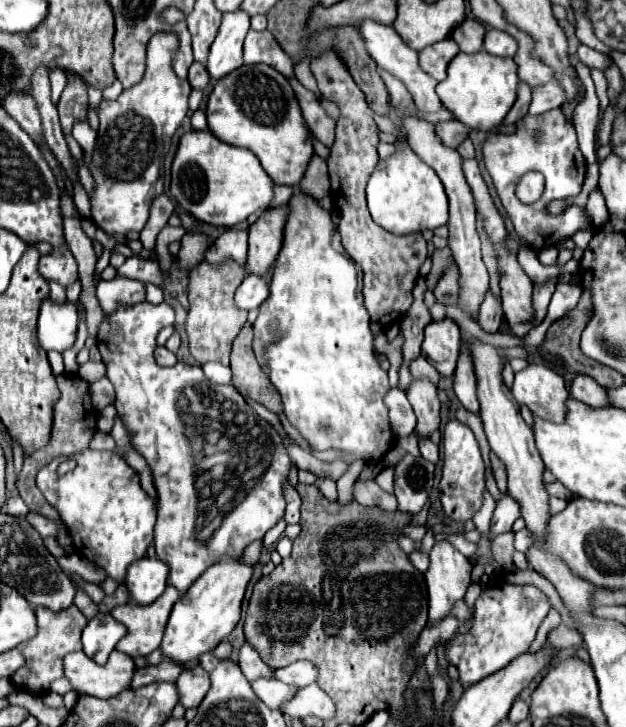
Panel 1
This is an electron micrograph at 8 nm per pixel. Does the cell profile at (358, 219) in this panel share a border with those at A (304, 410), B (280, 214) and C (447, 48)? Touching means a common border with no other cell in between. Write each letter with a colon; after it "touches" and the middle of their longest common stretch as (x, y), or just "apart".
A: touches (361, 293)
B: apart
C: apart

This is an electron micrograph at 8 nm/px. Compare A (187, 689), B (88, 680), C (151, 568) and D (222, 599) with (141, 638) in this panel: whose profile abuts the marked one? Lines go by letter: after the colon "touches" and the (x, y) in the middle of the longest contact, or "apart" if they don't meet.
A: apart
B: touches (125, 653)
C: touches (151, 602)
D: touches (167, 621)

